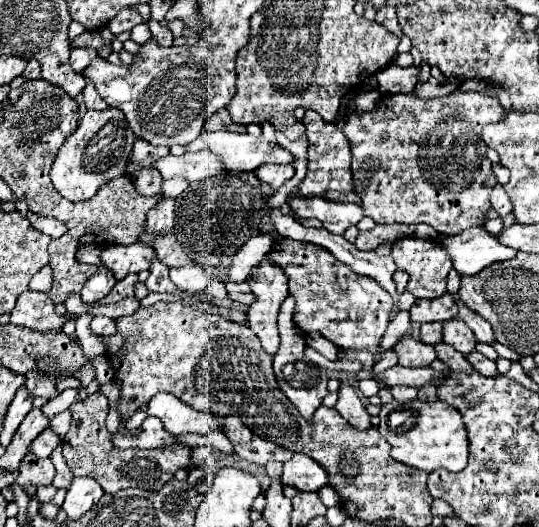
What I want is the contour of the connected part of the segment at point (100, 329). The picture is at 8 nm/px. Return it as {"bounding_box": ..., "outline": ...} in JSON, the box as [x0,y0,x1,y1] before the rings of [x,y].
{"bounding_box":[91,317,117,335],"outline":[[[93,317],[91,331],[95,335],[113,335],[117,329],[115,329],[115,321],[111,317]]]}

